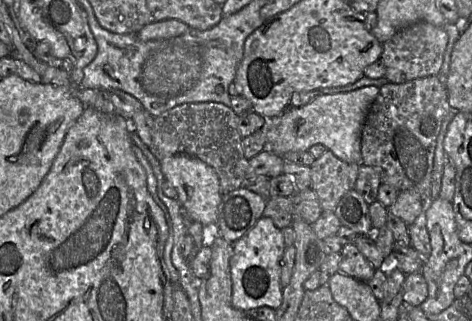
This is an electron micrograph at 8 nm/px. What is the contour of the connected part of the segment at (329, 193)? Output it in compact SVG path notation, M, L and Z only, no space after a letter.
M326 150L310 166L311 189L318 196L323 211L335 212L340 199L351 189L355 188L360 165L345 162L336 157L330 150Z

